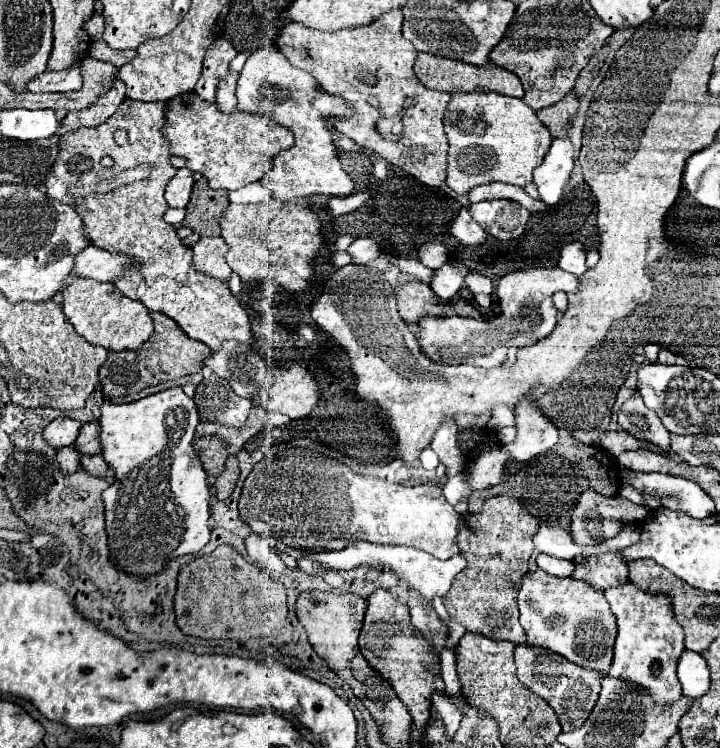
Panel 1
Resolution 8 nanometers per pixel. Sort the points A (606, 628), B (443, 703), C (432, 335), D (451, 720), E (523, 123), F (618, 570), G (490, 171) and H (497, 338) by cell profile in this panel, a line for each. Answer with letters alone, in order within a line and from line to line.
A
B D
C H
E G
F

